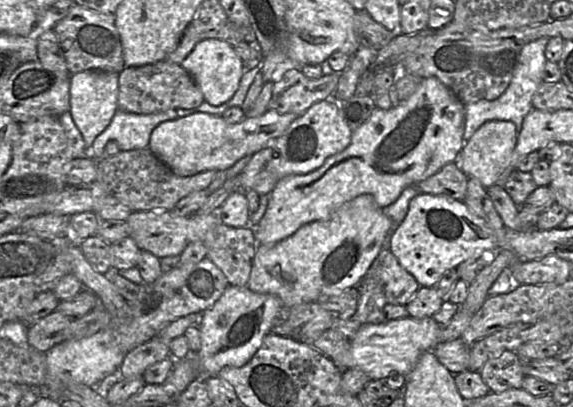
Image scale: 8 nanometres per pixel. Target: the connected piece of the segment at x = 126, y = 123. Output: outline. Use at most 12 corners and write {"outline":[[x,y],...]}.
{"outline":[[175,109],[146,115],[118,110],[90,146],[103,158],[148,148],[153,130],[177,118]]}

